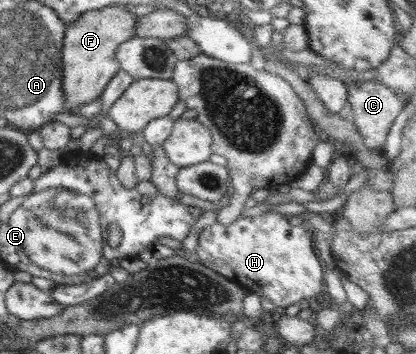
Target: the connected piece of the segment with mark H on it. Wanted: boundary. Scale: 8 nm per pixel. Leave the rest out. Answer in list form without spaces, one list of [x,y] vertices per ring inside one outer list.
[[[267,212],[266,214],[249,214],[239,216],[231,225],[221,225],[219,222],[214,223],[211,226],[207,226],[200,232],[198,236],[198,246],[195,253],[199,256],[199,263],[205,267],[211,268],[213,271],[216,271],[219,275],[226,277],[229,281],[239,284],[248,292],[256,293],[258,296],[266,297],[269,301],[272,301],[273,304],[277,307],[287,308],[289,305],[299,304],[301,299],[310,299],[314,295],[319,295],[321,289],[323,289],[324,284],[324,272],[325,266],[321,263],[320,258],[317,258],[317,255],[314,251],[314,232],[305,225],[295,226],[291,225],[288,217],[284,216],[279,212]]]

